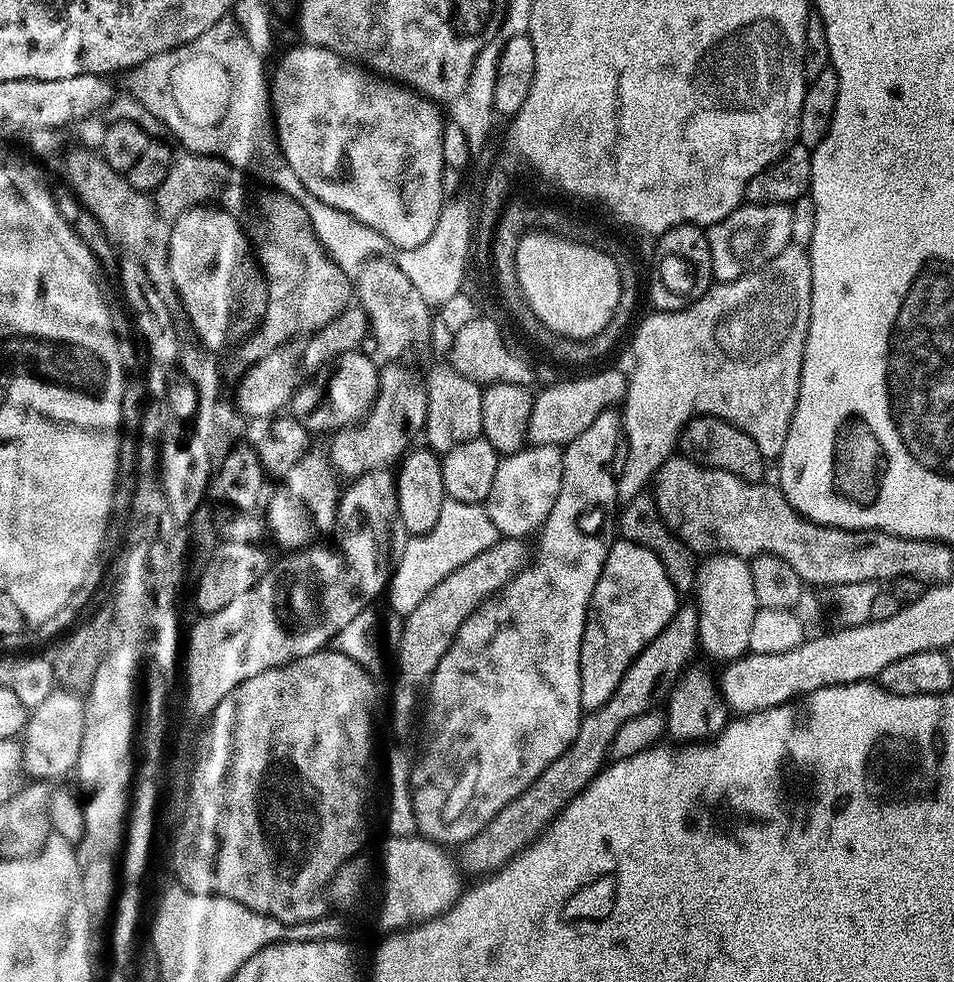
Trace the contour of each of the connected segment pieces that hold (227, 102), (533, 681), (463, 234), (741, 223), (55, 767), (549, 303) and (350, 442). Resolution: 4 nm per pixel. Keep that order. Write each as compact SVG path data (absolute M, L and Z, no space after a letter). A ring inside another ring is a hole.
M225 18L214 22L214 26L206 30L206 34L174 50L150 58L147 64L140 64L131 69L132 92L136 95L137 102L154 119L161 120L180 139L181 149L197 152L199 156L222 158L235 168L242 169L249 177L274 187L298 201L306 210L316 237L328 251L328 257L344 272L355 274L367 260L385 255L386 238L350 214L314 198L314 194L310 194L310 190L306 190L306 186L302 184L302 178L298 178L298 174L290 170L286 158L280 153L280 143L276 140L274 113L270 103L270 76L267 71L264 73L264 63L265 57L259 56L254 46L246 42L246 34L235 19Z
M615 407L606 409L598 414L598 418L578 438L574 438L570 443L563 445L564 453L564 473L562 474L562 490L558 490L558 502L554 502L554 510L546 518L544 525L540 527L536 548L534 544L534 555L531 557L527 568L516 575L501 592L484 601L480 607L466 618L462 624L450 650L442 654L442 662L432 671L430 679L427 681L428 687L428 709L424 712L424 720L428 723L428 741L424 744L424 753L420 760L415 761L412 769L412 801L414 802L416 814L416 827L419 835L427 836L430 840L445 846L459 846L465 844L482 826L486 826L506 806L506 802L514 802L526 786L530 786L578 738L578 726L582 719L582 709L580 699L582 698L582 678L580 677L580 655L582 654L582 634L586 626L588 617L588 607L590 598L594 594L594 586L598 586L598 578L602 574L602 566L608 557L610 547L609 541L604 541L600 536L591 536L584 532L580 525L580 519L587 514L591 508L608 508L618 500L618 476L614 471L614 465L618 460L618 453L622 448L622 416Z
M452 198L445 203L440 211L438 226L434 234L422 246L417 248L402 248L395 253L394 259L405 274L414 281L422 298L433 306L446 302L446 298L454 298L465 287L464 271L470 268L470 253L472 250L472 230L474 227L474 212L461 198ZM436 275L440 280L432 280Z
M745 202L726 218L722 218L716 224L707 225L713 277L720 282L736 280L778 258L778 254L782 254L782 250L786 250L792 244L791 214L791 207L787 204Z
M57 687L56 691L42 702L42 706L31 709L28 724L22 733L24 746L24 770L29 777L40 782L56 780L75 769L82 754L82 734L86 730L88 710L86 700L79 691Z
M528 230L516 247L520 295L552 332L570 339L590 339L615 313L620 292L619 266L600 247L565 240L543 230Z
M403 363L385 364L388 365L380 368L376 401L366 419L353 424L351 428L341 428L331 437L330 459L332 467L341 477L357 478L367 472L391 469L413 447L412 439L419 437L424 431L428 391L424 389L421 377L416 377L410 369L403 368L400 365Z

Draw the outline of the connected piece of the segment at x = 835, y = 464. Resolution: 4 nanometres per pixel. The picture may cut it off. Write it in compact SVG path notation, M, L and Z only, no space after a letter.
M858 412L840 416L840 424L832 432L832 496L858 510L870 510L880 504L880 495L888 481L891 459L888 448L882 446L879 434L869 418Z

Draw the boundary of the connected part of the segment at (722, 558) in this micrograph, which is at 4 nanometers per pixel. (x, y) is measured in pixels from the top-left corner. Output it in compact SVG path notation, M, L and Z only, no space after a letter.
M728 552L712 554L699 565L694 589L694 603L698 610L698 648L712 660L731 662L739 656L746 656L750 646L750 626L754 623L754 614L758 607L754 598L754 578L750 578L751 563L745 557L731 556Z

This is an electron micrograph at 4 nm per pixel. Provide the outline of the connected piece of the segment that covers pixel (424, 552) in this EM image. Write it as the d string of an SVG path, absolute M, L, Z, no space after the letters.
M445 498L442 502L442 514L438 514L434 530L422 537L409 536L402 550L402 558L398 558L386 589L387 607L400 613L401 617L408 617L414 610L418 610L418 602L428 597L434 586L454 574L458 566L466 566L470 558L478 558L482 550L490 550L490 546L494 546L498 539L501 539L500 531L494 526L494 522L490 522L490 514L484 504Z

